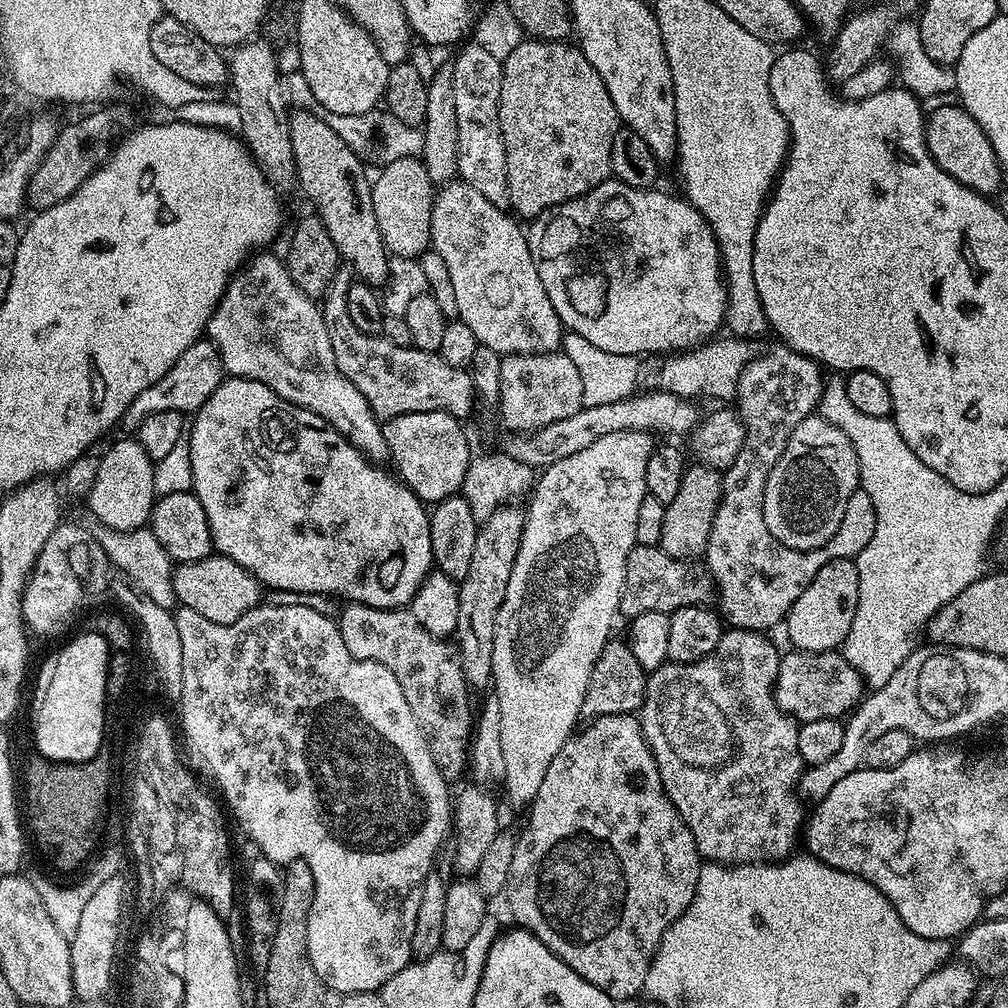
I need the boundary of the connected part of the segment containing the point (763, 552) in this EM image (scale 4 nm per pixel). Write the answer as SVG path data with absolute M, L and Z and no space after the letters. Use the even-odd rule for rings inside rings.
M781 343L775 347L765 356L760 354L750 361L736 383L735 399L740 400L738 411L744 423L744 441L742 450L738 450L738 458L734 458L729 468L723 469L720 505L714 514L710 542L702 557L712 576L718 604L720 600L719 615L733 628L759 633L768 630L764 628L785 623L794 602L802 598L802 590L814 582L814 574L818 574L826 562L851 560L866 550L870 538L874 538L874 526L878 522L870 494L858 490L850 494L850 502L846 502L840 529L821 548L799 552L787 548L770 534L764 517L768 475L774 470L776 457L782 454L794 426L819 409L826 379L817 361Z

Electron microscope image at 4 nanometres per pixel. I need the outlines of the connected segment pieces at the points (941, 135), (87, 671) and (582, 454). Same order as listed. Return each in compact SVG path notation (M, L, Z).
M959 103L944 104L933 112L929 111L924 125L924 137L928 143L928 155L934 158L934 162L943 172L955 176L962 186L989 198L995 197L1001 191L1000 163L994 154L994 146L990 146L990 138L986 138L982 126L978 126L978 122L974 122L972 115Z
M84 630L80 634L84 640L73 635L67 642L72 648L64 644L68 652L62 647L64 653L61 656L58 651L52 660L52 677L48 680L48 689L40 700L40 709L36 712L36 748L41 757L58 763L82 763L84 760L93 759L105 738L104 709L108 699L107 682L110 669L108 662L109 641L105 640L96 630Z
M620 432L614 434L603 435L598 442L593 442L586 450L581 450L578 454L573 454L568 458L562 458L562 462L554 462L549 468L543 469L539 473L538 479L535 481L534 487L530 493L528 506L526 505L526 515L524 517L524 532L521 534L520 545L518 546L517 558L514 560L514 566L510 573L509 585L506 586L505 600L501 604L501 609L498 610L496 618L496 629L494 630L493 644L493 670L491 687L494 689L494 694L498 698L498 710L502 710L502 758L506 765L506 774L502 781L502 789L504 788L504 796L516 808L521 810L527 809L538 794L538 790L542 787L542 778L546 778L546 769L550 767L550 762L554 762L554 754L558 754L558 750L562 750L562 746L570 739L577 731L578 724L576 720L581 719L580 711L582 710L582 702L586 698L586 690L590 686L590 674L594 670L594 666L598 662L598 658L602 654L602 650L608 645L610 637L613 635L612 623L615 622L616 616L620 612L620 599L624 593L624 583L626 582L626 558L630 558L630 550L636 547L636 535L634 534L634 526L638 523L638 506L642 506L642 498L648 495L648 487L646 486L646 462L650 462L650 454L654 447L654 436L651 432Z

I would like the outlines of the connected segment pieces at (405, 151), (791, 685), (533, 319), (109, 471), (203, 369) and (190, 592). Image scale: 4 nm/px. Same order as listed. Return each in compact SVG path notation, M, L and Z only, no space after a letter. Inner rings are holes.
M298 70L281 73L278 80L278 90L281 91L281 99L285 107L308 112L314 117L321 119L322 122L326 123L326 126L330 127L330 130L333 130L338 138L342 139L342 142L346 143L346 146L350 146L350 150L354 150L359 156L366 156L366 153L370 150L370 144L366 137L358 134L358 128L370 128L376 122L379 132L384 135L384 142L378 152L379 165L383 166L404 157L419 157L422 153L424 133L419 127L406 125L387 110L380 111L376 108L358 115L336 114L316 100L314 93L306 83L306 79Z
M788 650L780 657L775 690L776 705L797 722L843 717L855 709L865 692L864 679L839 651Z
M459 178L435 193L430 214L430 248L446 262L460 321L474 330L481 345L502 357L554 352L562 344L560 319L534 270L525 229L516 223L515 215L486 202L474 186Z
M134 438L120 440L102 452L94 490L90 490L86 497L86 504L97 525L115 532L132 532L145 527L152 519L152 506L158 499L154 490L155 469L155 463Z
M201 338L184 351L182 358L178 358L178 362L174 362L174 366L170 366L170 370L166 370L166 374L162 374L162 378L154 382L154 386L146 386L146 390L142 390L142 394L138 394L138 398L130 402L122 421L123 427L135 430L147 416L158 414L158 410L178 410L185 414L194 414L204 405L206 398L210 398L210 394L218 390L225 376L215 346L210 340Z
M219 554L202 558L198 562L179 565L172 573L172 585L177 601L183 607L210 618L210 622L229 624L238 622L242 614L261 603L262 585L255 576L250 575L238 562Z

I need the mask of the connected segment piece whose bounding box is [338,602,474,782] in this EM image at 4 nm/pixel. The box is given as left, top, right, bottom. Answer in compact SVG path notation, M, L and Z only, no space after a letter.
M345 603L338 612L342 642L359 660L378 662L398 678L418 726L428 740L428 749L438 770L449 782L465 775L470 764L470 741L474 722L462 722L462 730L448 728L448 690L470 690L460 666L457 649L444 638L426 634L410 610L404 608L371 608L365 604Z

